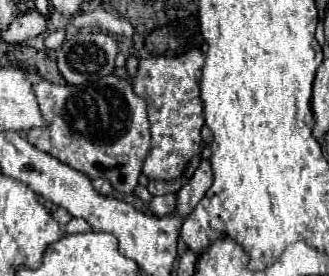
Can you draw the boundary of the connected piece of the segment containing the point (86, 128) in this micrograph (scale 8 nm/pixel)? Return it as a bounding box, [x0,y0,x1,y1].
[27,74,151,194]

